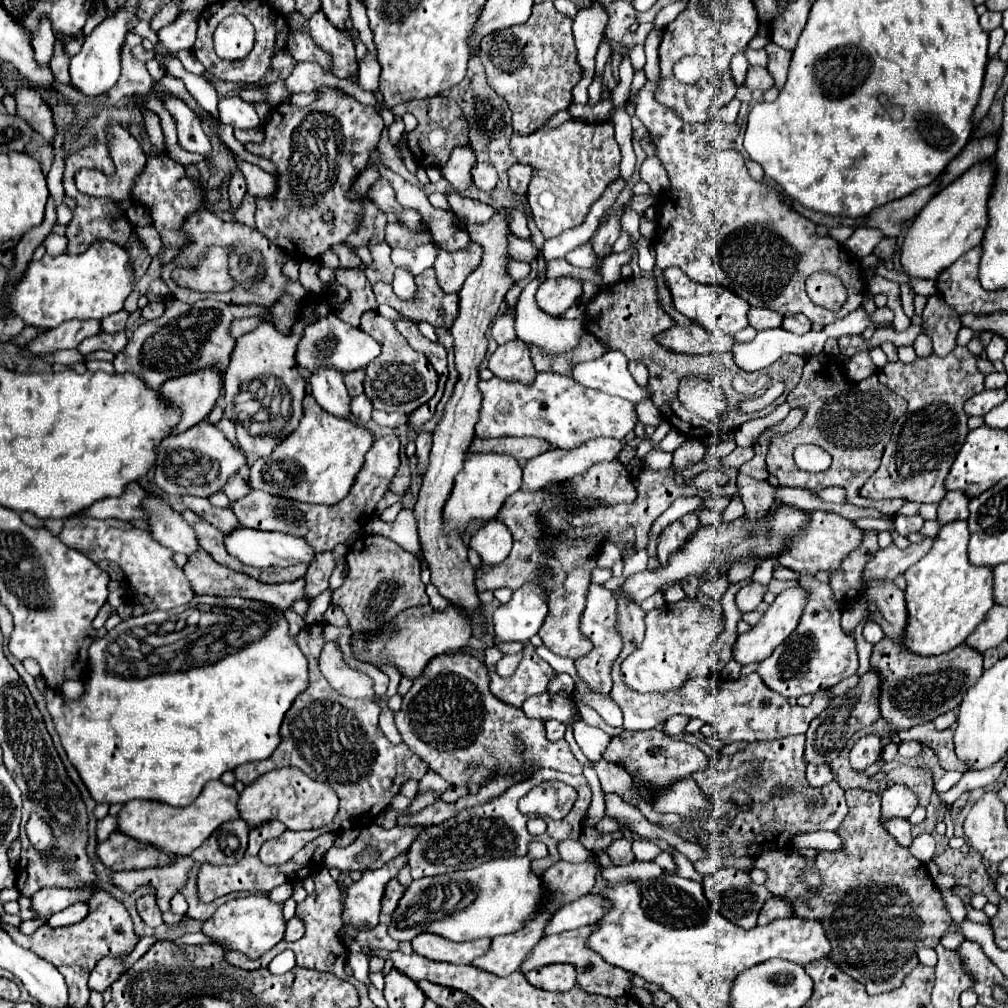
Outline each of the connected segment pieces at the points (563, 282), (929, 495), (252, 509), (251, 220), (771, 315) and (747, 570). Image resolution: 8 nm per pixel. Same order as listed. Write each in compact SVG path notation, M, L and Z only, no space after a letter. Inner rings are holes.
M569 276L545 280L535 294L537 306L543 312L549 312L551 316L561 316L571 304L575 304L581 298L581 286L583 286L581 280Z
M955 346L947 356L939 358L937 354L929 358L917 358L913 364L887 364L881 372L877 372L881 384L885 384L895 394L901 394L907 400L907 414L901 416L893 428L893 436L889 444L885 446L883 460L879 470L867 484L861 488L861 496L867 498L903 498L907 502L919 502L919 504L931 504L941 502L945 496L943 480L949 474L949 468L953 460L957 458L957 452L961 450L961 444L967 436L967 416L963 412L965 400L979 394L983 390L983 374L977 370L977 358L961 346Z
M397 436L379 438L369 448L369 452L365 454L365 464L363 464L361 472L357 474L353 488L349 490L349 494L339 504L333 504L333 506L303 504L303 502L265 494L261 490L251 490L247 496L239 498L233 504L233 512L241 524L243 524L243 518L267 518L271 522L267 524L265 530L279 530L279 532L281 530L283 532L295 530L313 546L315 552L331 552L337 544L347 542L347 538L353 532L359 532L371 520L371 516L375 516L375 506L385 496L385 492L389 490L389 484L391 484L391 480L393 480L393 476L401 464L399 448L401 448L401 444L399 444Z
M252 197L252 206L240 206L234 214L237 222L255 228L256 203Z
M749 308L747 320L749 320L749 326L753 326L755 330L761 332L761 330L769 330L769 328L779 328L783 322L783 316L779 312L765 310L765 308Z
M740 561L733 564L733 568L727 572L727 580L731 582L731 584L735 584L735 582L739 582L739 580L743 580L743 578L749 578L751 574L753 574L753 570L755 570L757 564L754 561Z

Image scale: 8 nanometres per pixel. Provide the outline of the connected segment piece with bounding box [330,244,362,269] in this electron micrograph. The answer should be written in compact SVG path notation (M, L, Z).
M337 244L330 249L337 254L342 268L355 268L362 264L361 259L355 252L343 244Z

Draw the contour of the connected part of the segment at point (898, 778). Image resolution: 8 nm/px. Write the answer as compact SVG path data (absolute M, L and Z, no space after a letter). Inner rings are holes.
M899 766L889 772L889 778L895 784L905 784L917 794L917 806L927 806L931 792L933 792L933 776L925 768L911 768L911 766Z

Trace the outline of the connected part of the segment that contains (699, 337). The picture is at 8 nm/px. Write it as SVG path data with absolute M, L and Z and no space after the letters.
M697 324L689 326L673 326L661 336L655 336L663 348L669 348L677 354L719 354L719 352L731 352L733 338L723 332L707 332L705 328Z

